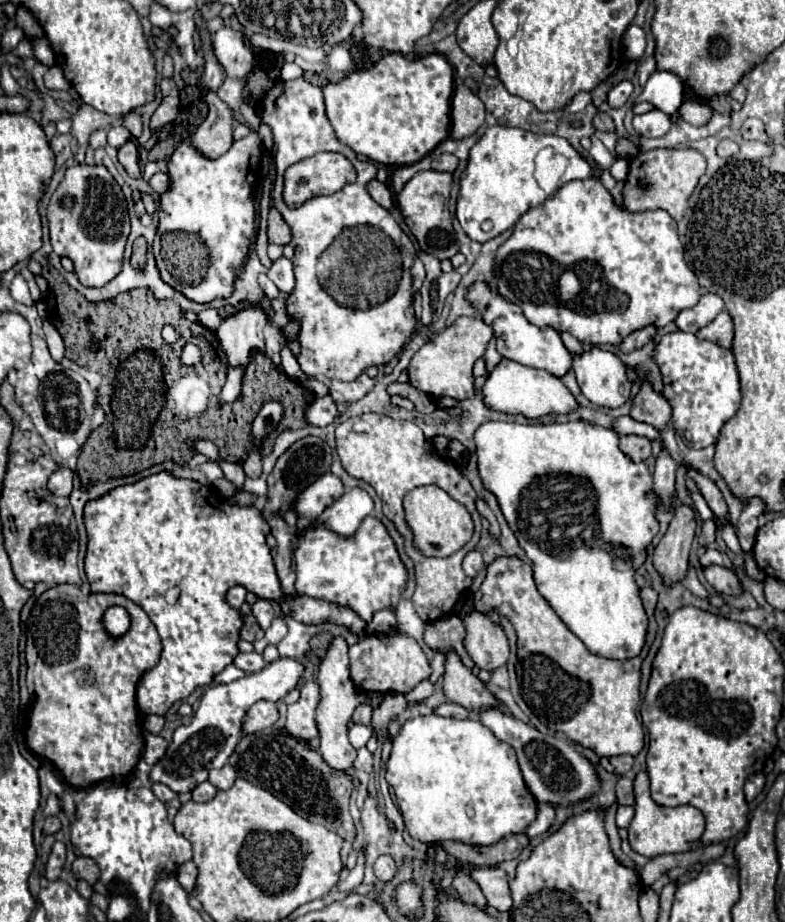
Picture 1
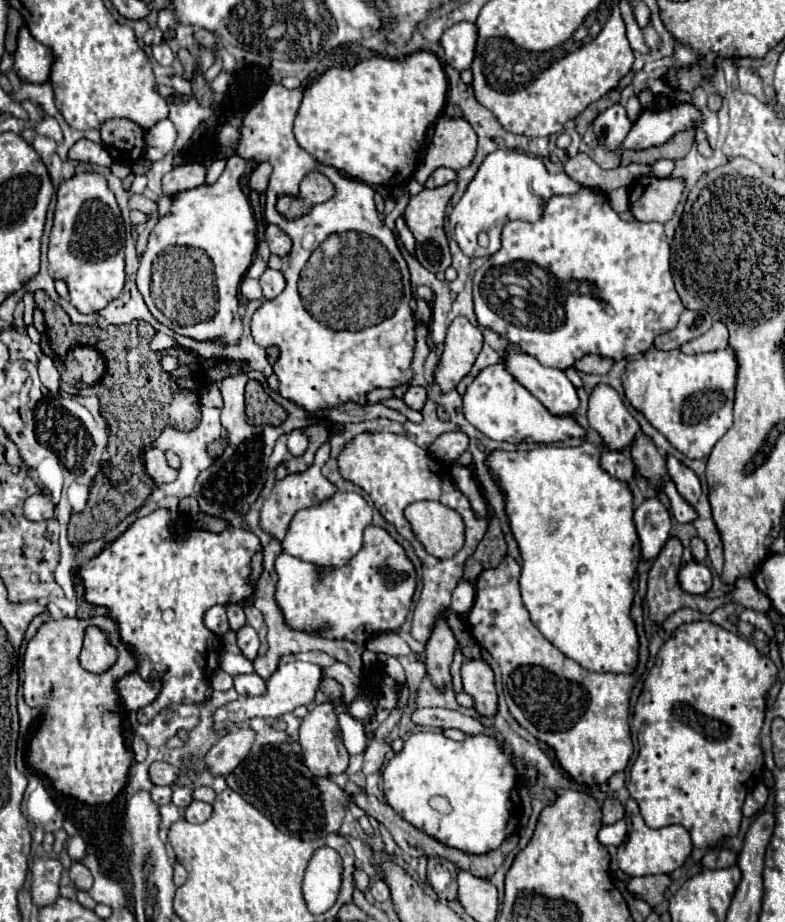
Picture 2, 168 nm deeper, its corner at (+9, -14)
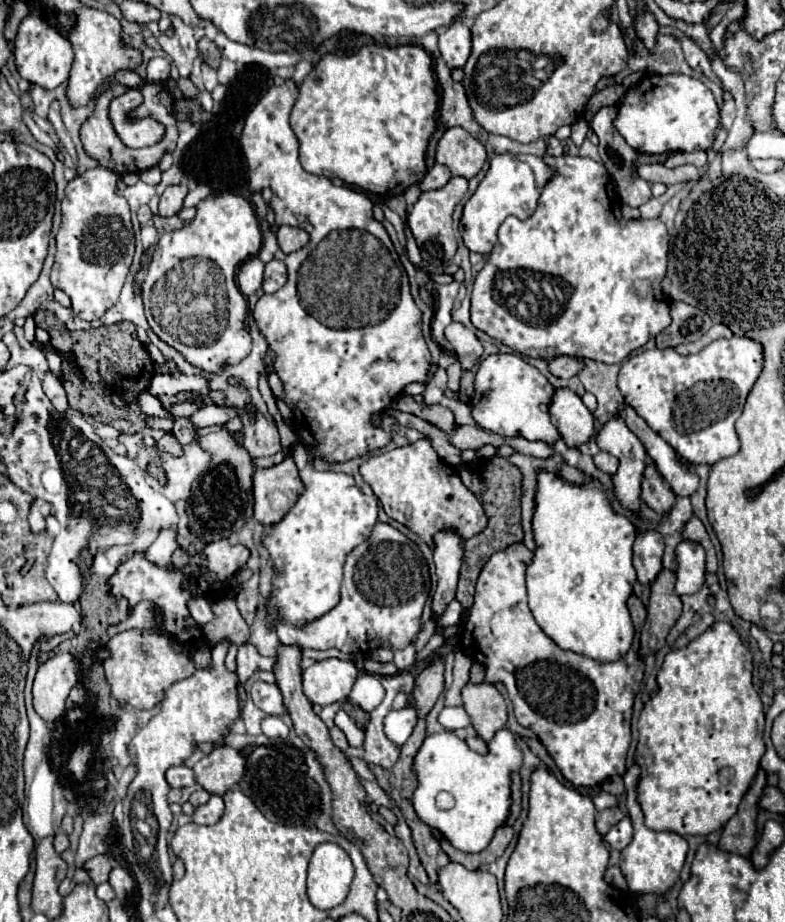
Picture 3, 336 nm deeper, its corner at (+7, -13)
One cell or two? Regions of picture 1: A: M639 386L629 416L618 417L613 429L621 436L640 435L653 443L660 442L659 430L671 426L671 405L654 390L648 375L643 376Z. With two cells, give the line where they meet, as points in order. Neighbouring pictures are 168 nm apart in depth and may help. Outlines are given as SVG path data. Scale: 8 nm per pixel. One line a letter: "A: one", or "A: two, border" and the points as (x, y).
A: two, border (629, 416), (651, 424), (658, 430)

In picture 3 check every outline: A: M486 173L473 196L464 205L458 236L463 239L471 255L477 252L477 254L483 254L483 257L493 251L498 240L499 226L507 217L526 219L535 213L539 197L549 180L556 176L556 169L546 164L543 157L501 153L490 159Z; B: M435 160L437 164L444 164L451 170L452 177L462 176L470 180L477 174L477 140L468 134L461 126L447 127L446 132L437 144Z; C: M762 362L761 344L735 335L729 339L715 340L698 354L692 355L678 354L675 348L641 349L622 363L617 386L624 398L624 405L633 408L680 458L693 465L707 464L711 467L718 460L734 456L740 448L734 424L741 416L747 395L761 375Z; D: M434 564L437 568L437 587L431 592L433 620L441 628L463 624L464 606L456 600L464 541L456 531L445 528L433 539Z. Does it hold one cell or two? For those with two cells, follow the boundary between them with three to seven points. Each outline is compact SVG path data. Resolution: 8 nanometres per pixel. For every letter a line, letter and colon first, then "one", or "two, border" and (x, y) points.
A: one
B: one
C: one
D: two, border (455, 599), (443, 610), (439, 619), (440, 625)

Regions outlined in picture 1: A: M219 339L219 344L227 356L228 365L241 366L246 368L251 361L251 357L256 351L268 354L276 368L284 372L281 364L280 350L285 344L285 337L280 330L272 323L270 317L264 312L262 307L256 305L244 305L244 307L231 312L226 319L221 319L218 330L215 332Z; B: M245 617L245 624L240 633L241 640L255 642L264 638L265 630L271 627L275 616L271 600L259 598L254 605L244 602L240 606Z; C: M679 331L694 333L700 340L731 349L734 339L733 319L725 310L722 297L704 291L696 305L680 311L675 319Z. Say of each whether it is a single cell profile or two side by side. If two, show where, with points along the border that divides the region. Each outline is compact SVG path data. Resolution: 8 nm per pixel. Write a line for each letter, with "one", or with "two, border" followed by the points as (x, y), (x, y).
A: one
B: two, border (251, 605), (251, 613), (264, 630)
C: two, border (725, 310), (722, 310), (710, 322), (694, 333)

